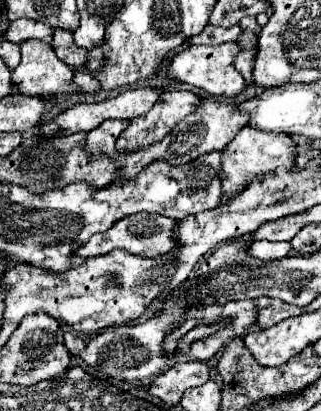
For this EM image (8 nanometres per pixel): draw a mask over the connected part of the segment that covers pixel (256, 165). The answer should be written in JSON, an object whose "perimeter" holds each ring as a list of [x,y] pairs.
{"perimeter":[[[243,127],[233,141],[223,149],[223,195],[235,193],[245,181],[251,181],[263,173],[273,173],[277,167],[291,169],[295,167],[295,141],[283,133],[267,133],[253,127]]]}

